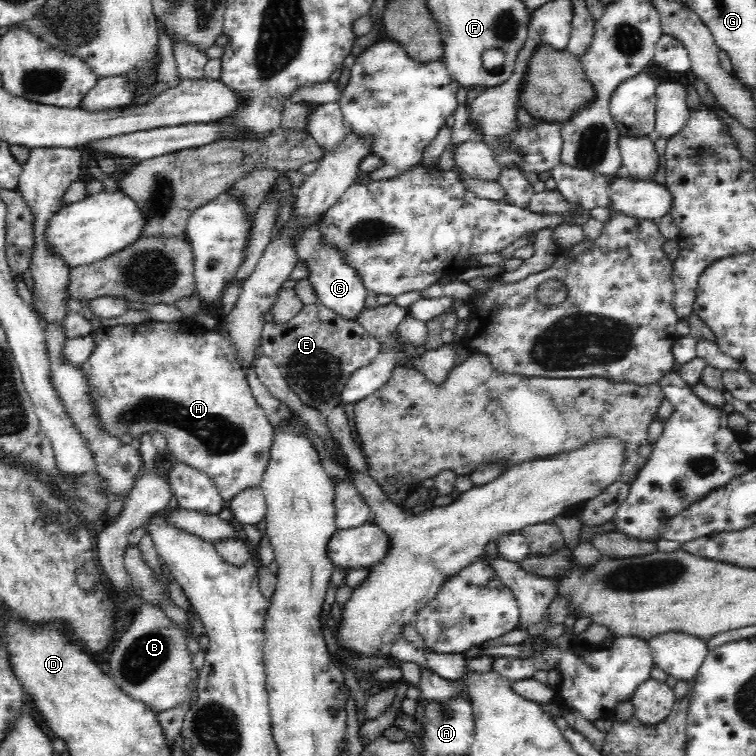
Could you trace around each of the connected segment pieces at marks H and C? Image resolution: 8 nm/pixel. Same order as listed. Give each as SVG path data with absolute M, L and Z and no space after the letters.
M183 320L148 321L142 324L100 326L92 330L94 350L82 362L91 382L90 401L100 429L120 439L125 434L139 438L153 430L164 434L170 453L208 475L223 500L231 500L246 488L259 486L270 460L275 428L250 391L247 376L236 361L229 340L217 330L205 330Z
M319 222L312 224L305 231L300 240L297 240L296 255L299 256L299 260L306 260L306 264L308 264L309 275L307 278L318 296L317 300L343 319L358 323L357 318L366 309L365 298L368 289L356 275L355 269L344 261L340 249L330 248L321 240Z

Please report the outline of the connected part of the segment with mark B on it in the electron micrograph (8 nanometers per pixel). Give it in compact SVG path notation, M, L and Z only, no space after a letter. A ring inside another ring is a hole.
M144 602L140 614L134 618L130 628L120 636L118 644L112 648L108 658L108 676L122 689L123 693L148 705L155 713L178 707L189 699L190 680L193 678L192 654L188 651L185 630L170 621L163 610Z

